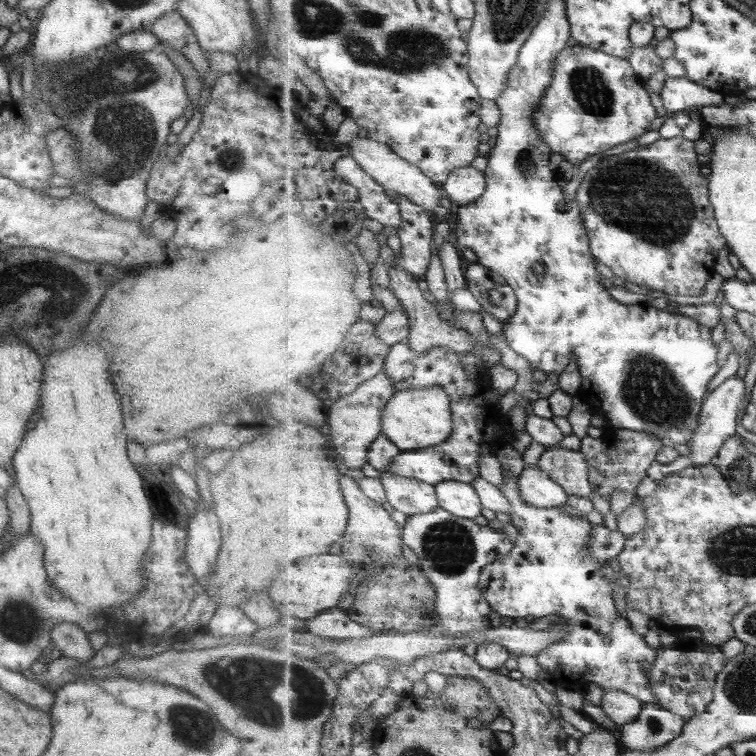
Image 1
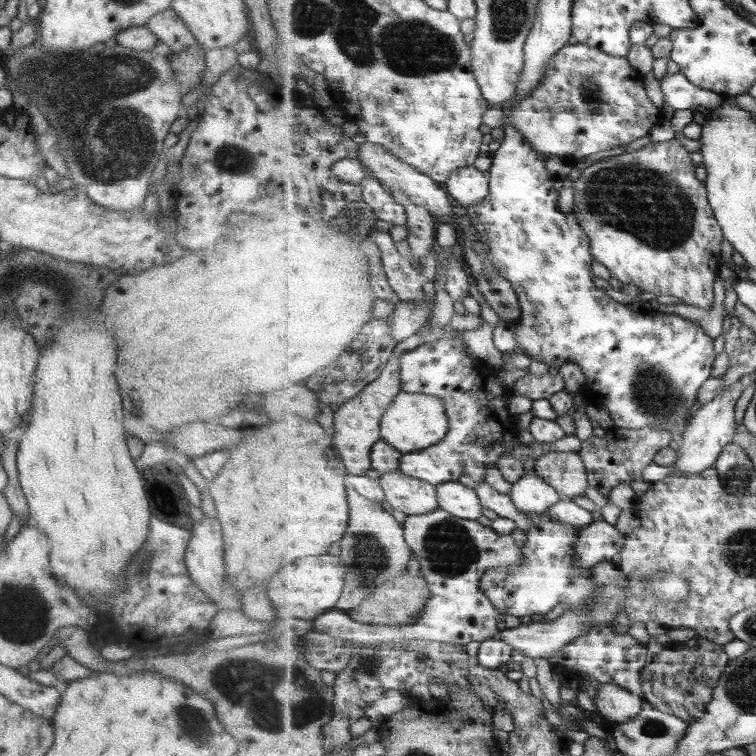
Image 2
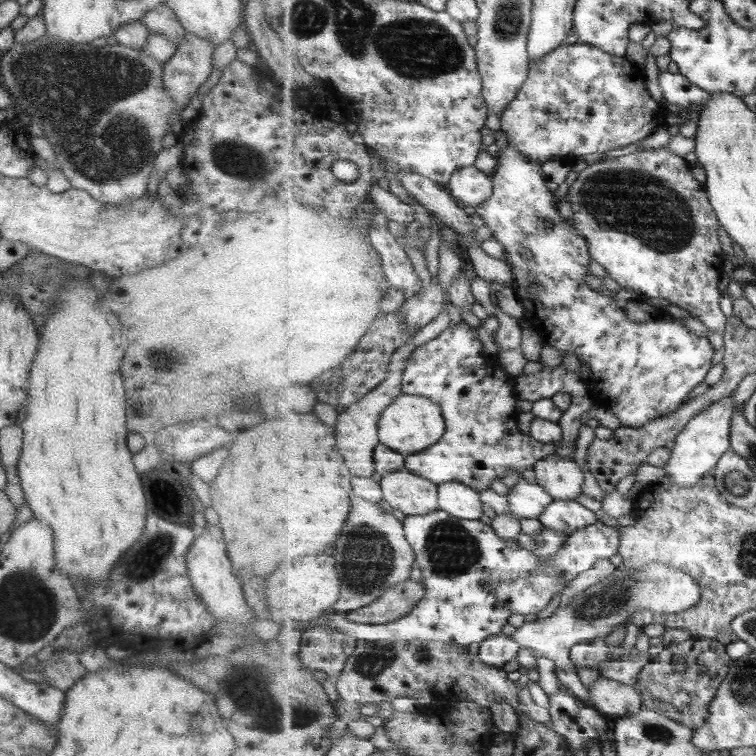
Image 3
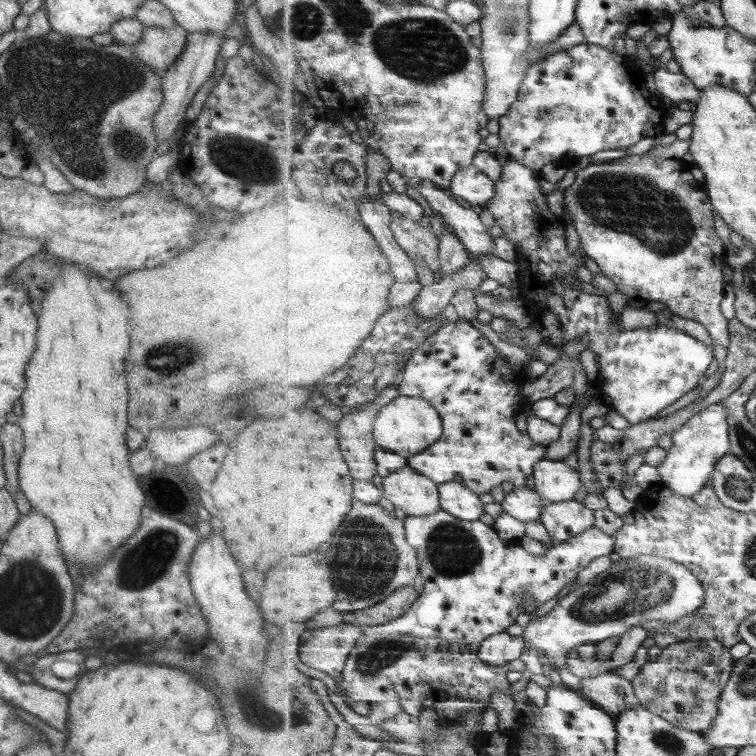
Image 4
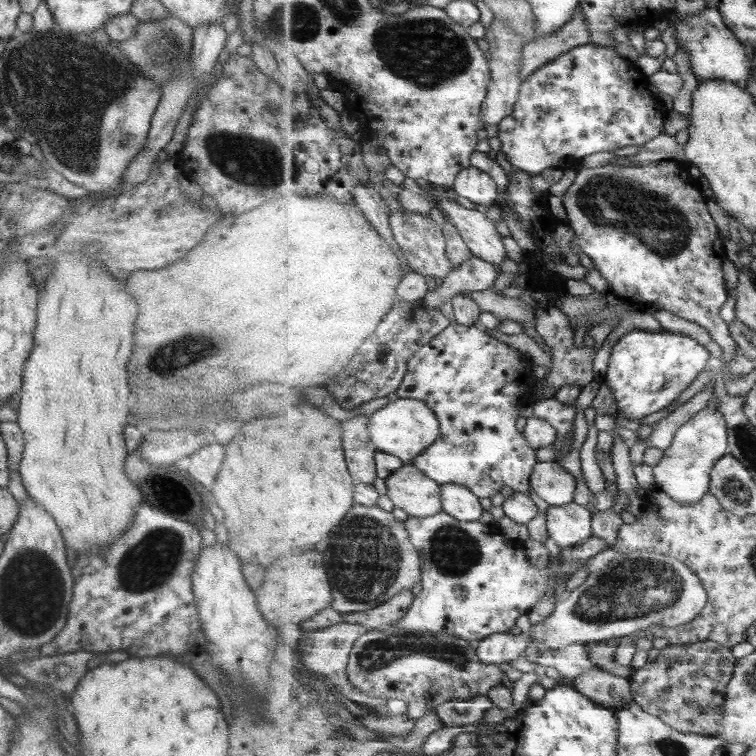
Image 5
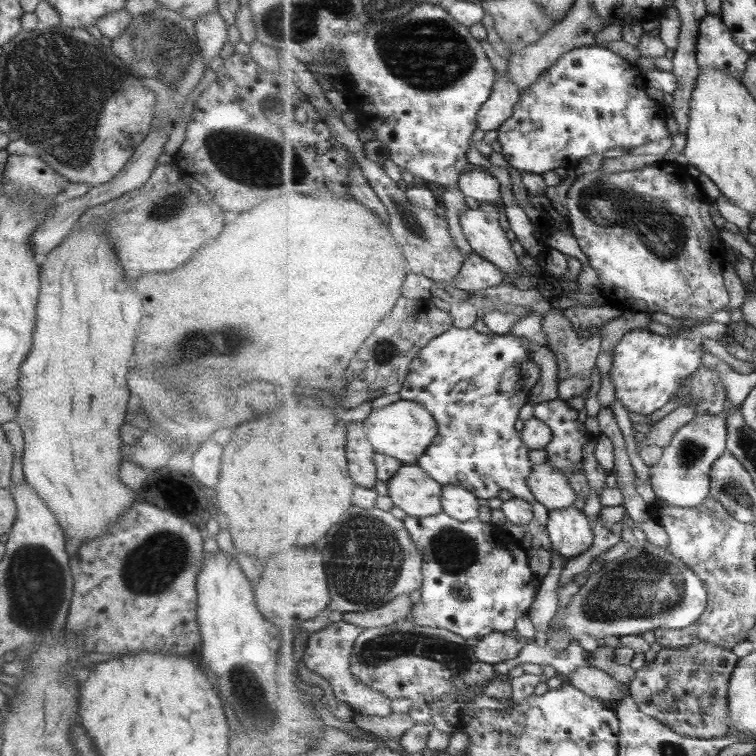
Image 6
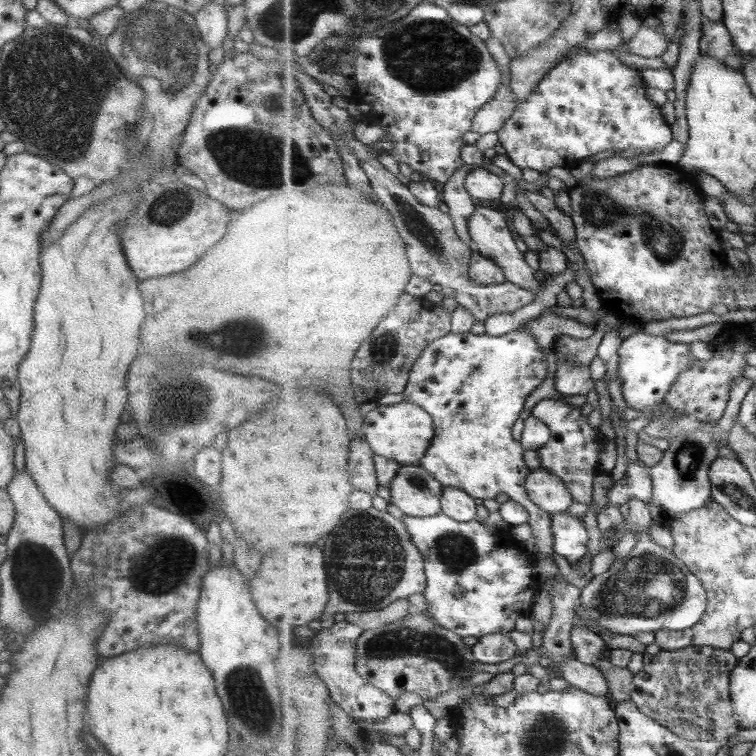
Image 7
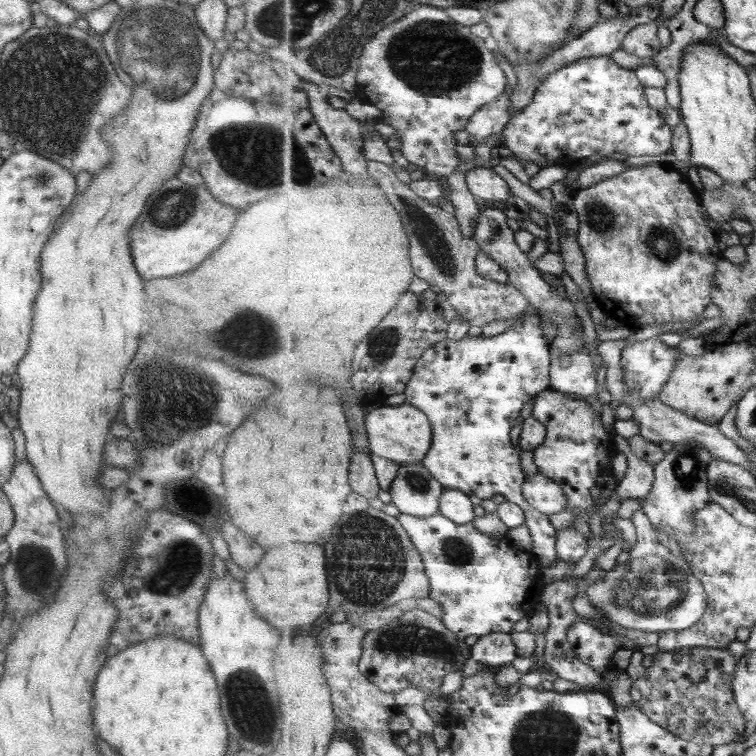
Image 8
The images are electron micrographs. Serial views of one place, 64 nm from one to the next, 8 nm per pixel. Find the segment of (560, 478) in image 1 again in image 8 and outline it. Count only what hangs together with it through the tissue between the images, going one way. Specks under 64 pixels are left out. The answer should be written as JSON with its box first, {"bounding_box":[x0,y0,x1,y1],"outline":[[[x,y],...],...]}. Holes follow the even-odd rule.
{"bounding_box":[523,473,568,515],"outline":[[[543,473],[528,476],[523,492],[535,510],[545,515],[557,514],[568,508],[568,498],[563,487]]]}

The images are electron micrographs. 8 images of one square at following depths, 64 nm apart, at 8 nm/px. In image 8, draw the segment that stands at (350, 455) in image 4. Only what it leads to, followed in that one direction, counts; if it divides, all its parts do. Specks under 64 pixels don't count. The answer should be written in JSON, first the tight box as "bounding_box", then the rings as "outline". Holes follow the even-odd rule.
{"bounding_box":[351,452,380,500],"outline":[[[357,452],[351,463],[351,486],[354,492],[366,496],[369,500],[379,496],[380,482],[371,452]]]}

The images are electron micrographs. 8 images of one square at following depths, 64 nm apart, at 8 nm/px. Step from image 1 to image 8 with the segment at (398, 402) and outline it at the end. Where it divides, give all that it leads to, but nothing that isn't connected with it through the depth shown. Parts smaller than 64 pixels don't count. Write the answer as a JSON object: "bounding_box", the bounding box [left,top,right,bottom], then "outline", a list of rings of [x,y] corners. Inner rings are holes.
{"bounding_box":[367,402,434,465],"outline":[[[407,402],[400,405],[379,404],[367,416],[367,432],[371,442],[371,454],[382,456],[399,465],[419,463],[434,444],[434,426],[431,419],[419,407]]]}

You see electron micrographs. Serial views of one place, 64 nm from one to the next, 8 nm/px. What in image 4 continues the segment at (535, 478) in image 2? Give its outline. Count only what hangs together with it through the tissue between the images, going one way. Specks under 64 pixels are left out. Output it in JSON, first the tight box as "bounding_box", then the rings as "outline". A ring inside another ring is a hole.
{"bounding_box":[502,486,547,523],"outline":[[[515,486],[504,498],[502,505],[507,514],[523,523],[541,519],[542,510],[547,500],[534,487]]]}

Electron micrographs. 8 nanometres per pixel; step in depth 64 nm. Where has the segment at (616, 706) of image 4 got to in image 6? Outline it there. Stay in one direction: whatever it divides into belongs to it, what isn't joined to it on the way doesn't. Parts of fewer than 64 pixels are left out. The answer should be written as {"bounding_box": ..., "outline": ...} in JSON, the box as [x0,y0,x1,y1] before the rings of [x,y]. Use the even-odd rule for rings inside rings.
{"bounding_box":[566,665,630,707],"outline":[[[590,665],[574,670],[566,679],[566,683],[578,687],[593,698],[602,699],[613,707],[630,695],[630,689],[613,678],[613,675]]]}

